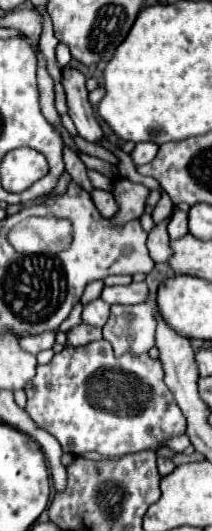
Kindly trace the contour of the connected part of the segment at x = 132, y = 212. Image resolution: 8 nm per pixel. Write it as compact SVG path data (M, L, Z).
M126 177L112 179L112 195L118 203L118 211L110 219L116 227L126 225L132 219L138 219L144 213L144 203L148 197L148 189L142 183L132 183Z

